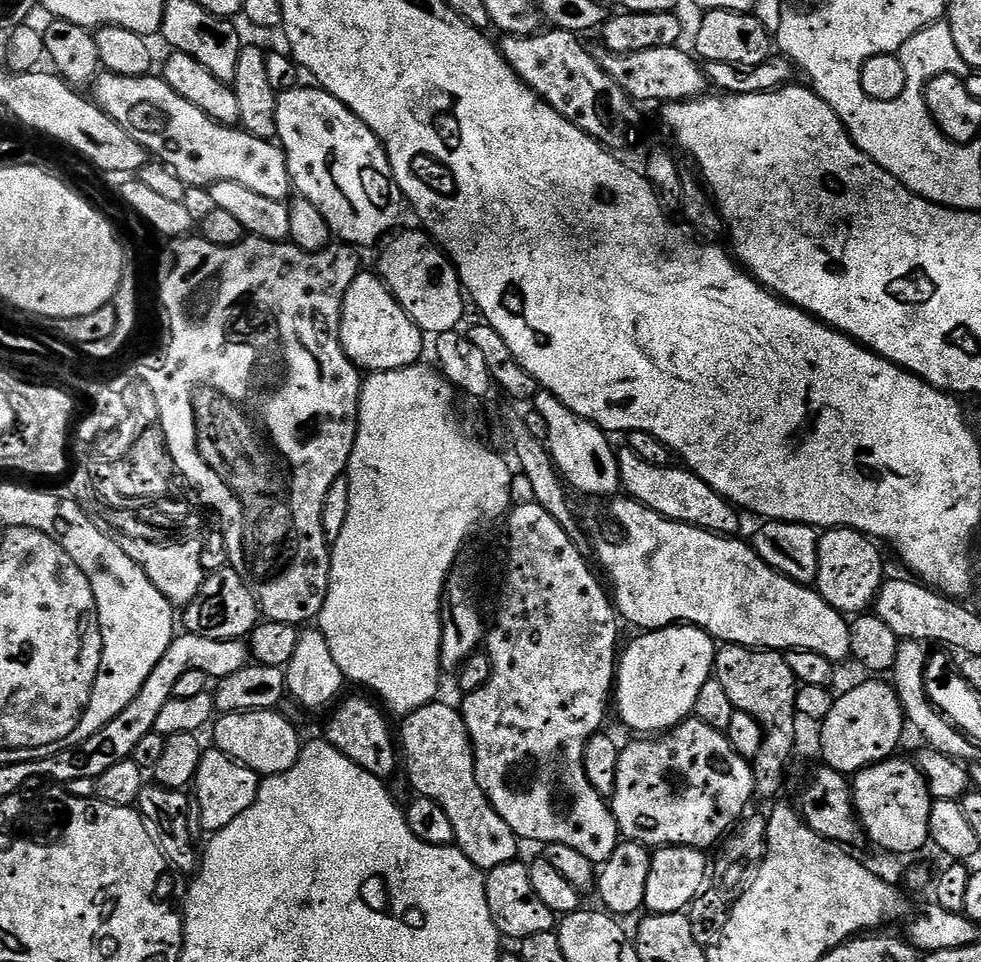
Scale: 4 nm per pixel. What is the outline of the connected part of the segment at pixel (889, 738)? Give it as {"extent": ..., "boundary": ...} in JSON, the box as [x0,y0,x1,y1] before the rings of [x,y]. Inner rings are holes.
{"extent":[819,678,906,774],"boundary":[[[868,678],[865,684],[860,684],[857,688],[836,696],[830,714],[819,725],[820,752],[824,755],[823,763],[827,767],[845,774],[855,774],[861,772],[863,768],[869,768],[871,764],[891,760],[897,755],[896,747],[904,736],[904,728],[906,729],[904,708],[900,705],[900,695],[896,693],[895,687],[888,682],[883,684],[880,680],[883,679]]]}

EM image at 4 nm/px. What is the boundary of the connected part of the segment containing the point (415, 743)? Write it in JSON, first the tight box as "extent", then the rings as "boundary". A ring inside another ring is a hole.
{"extent":[398,702,518,870],"boundary":[[[433,702],[409,712],[403,717],[401,724],[404,725],[401,726],[400,732],[398,728],[398,744],[402,749],[402,760],[403,763],[404,760],[408,763],[408,780],[416,787],[415,791],[419,795],[438,802],[438,806],[446,810],[446,815],[450,817],[450,826],[454,826],[455,847],[459,848],[462,854],[466,854],[466,858],[470,858],[474,866],[478,866],[481,870],[491,870],[503,864],[511,864],[517,859],[518,837],[494,810],[494,806],[488,801],[478,782],[476,755],[472,753],[472,740],[466,730],[463,711],[459,707],[451,708],[448,704],[440,703]]]}

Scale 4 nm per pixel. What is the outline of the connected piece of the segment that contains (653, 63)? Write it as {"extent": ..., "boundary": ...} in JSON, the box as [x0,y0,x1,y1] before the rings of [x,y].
{"extent":[598,46,710,102],"boundary":[[[677,46],[658,50],[638,50],[638,54],[621,56],[604,50],[601,51],[602,54],[599,53],[598,59],[605,74],[614,78],[614,82],[618,82],[618,86],[622,86],[622,90],[626,90],[626,94],[637,102],[694,100],[705,95],[704,87],[708,88],[710,83],[705,76],[705,69],[691,55],[688,57],[682,49],[683,47]]]}

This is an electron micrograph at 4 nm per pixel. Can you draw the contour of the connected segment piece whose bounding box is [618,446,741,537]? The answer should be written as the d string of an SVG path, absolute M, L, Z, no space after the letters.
M627 446L621 447L618 455L620 483L623 491L631 499L645 504L650 510L662 514L668 520L676 520L680 524L693 524L696 528L715 532L717 536L735 537L739 533L736 531L740 528L741 513L736 505L725 496L719 496L706 481L698 478L695 472L684 466L655 468L650 466L650 462L642 462L642 458L638 458L638 454L634 454Z

